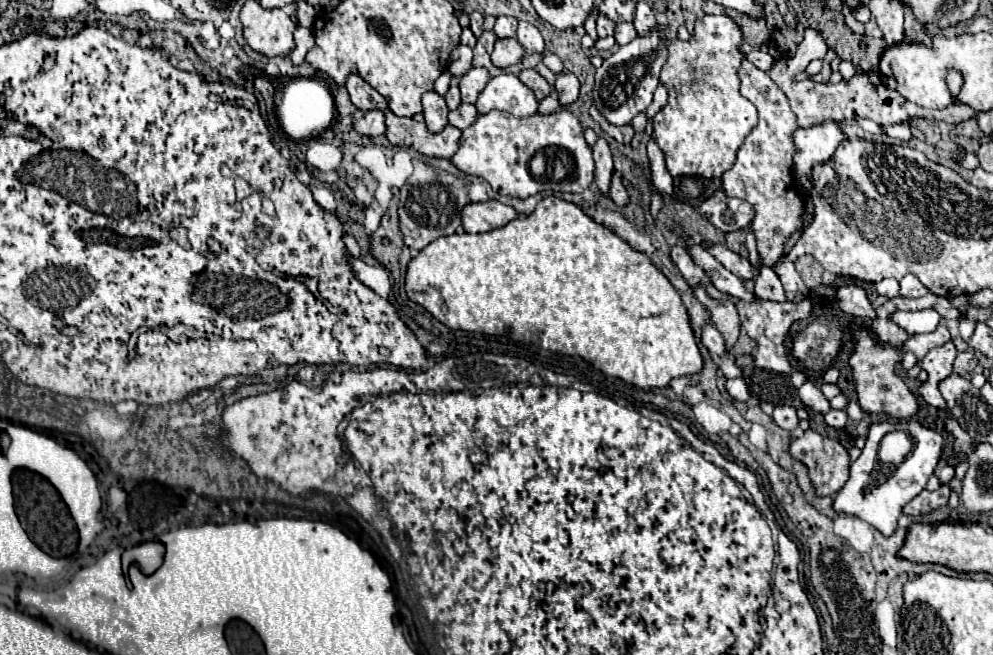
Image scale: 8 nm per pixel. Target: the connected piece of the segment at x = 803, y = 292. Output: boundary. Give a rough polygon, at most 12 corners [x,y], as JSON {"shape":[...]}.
{"shape":[[792,261],[774,265],[786,297],[800,301],[808,295],[802,277]]}

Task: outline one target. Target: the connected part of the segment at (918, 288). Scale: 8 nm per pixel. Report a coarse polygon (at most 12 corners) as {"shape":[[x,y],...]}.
{"shape":[[914,275],[900,281],[902,297],[924,297],[928,289]]}

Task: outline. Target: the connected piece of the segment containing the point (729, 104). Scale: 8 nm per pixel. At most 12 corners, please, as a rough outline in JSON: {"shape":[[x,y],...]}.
{"shape":[[742,33],[664,39],[654,137],[672,177],[722,177],[756,125]]}

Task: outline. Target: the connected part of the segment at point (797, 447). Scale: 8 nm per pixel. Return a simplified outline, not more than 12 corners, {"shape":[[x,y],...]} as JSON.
{"shape":[[808,429],[790,453],[806,463],[818,495],[848,481],[850,455]]}

